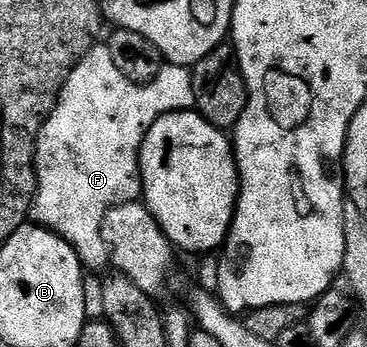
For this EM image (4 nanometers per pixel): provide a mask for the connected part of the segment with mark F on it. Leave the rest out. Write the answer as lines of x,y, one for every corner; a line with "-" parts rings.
105,46
90,48
73,68
73,73
65,79
57,105
37,135
33,162
37,171
37,197
33,199
31,216
41,227
50,228
65,239
77,251
86,269
110,267
109,252
101,241
101,226
107,210
111,210
114,204
136,201
142,195
141,143
150,123
159,114
182,111
190,100
191,76
188,71
163,70
156,80
136,84
119,74
119,66
111,62
111,54

